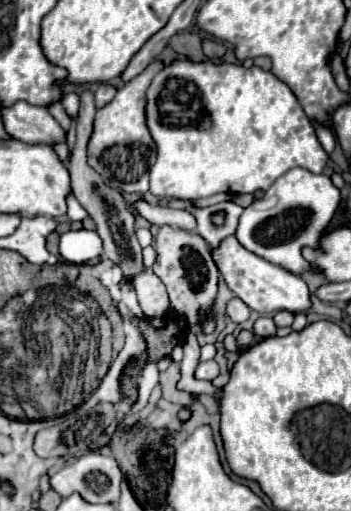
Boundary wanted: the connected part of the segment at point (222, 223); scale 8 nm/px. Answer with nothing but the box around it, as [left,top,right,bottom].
[169,200,243,248]

